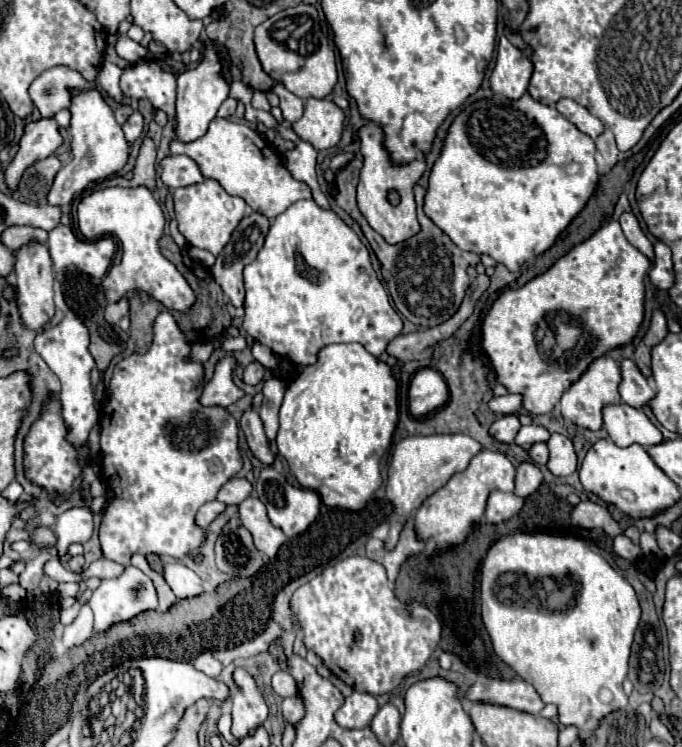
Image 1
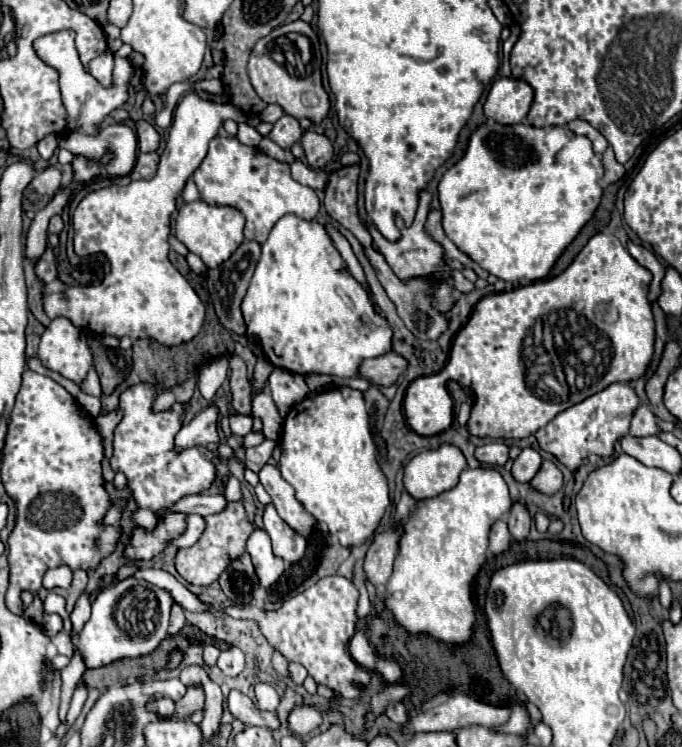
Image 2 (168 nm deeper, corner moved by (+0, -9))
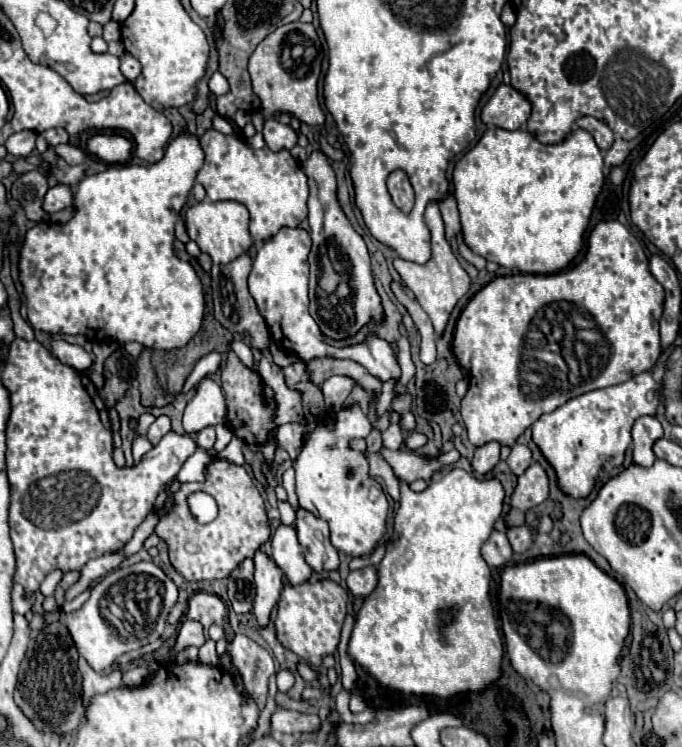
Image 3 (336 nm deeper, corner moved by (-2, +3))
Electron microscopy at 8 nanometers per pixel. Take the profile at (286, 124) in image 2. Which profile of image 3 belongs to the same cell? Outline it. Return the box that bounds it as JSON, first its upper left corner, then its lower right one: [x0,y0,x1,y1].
[263,116,297,150]

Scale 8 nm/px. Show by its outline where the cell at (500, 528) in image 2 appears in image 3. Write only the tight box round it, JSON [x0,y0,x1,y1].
[481,530,513,568]

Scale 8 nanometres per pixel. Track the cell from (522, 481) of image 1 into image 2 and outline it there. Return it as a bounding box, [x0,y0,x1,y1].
[505,504,531,542]

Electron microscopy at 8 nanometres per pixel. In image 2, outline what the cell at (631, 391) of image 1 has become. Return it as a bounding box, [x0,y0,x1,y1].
[631,404,659,438]

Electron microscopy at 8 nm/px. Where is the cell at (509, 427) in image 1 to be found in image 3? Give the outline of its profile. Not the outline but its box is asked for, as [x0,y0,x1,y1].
[473,442,501,474]

